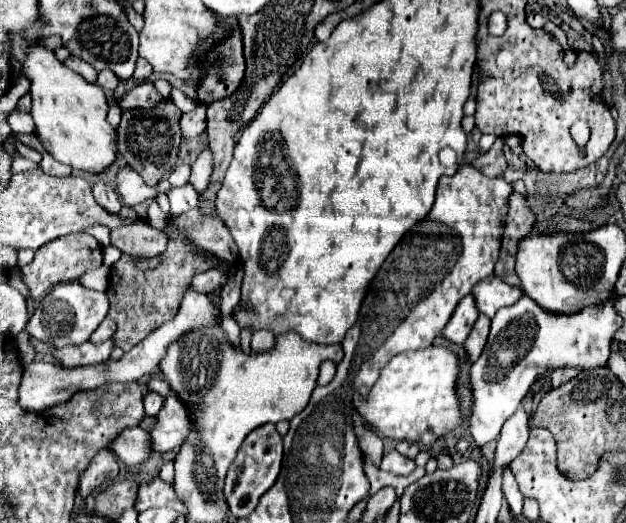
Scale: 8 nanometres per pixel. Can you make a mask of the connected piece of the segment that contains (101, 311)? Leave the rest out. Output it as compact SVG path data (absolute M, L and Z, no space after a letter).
M77 280L63 282L63 284L57 284L49 294L45 294L45 298L41 298L35 314L27 322L27 332L33 338L47 342L55 348L83 344L89 340L91 332L107 316L107 310L109 310L109 300L107 300L105 292L85 288Z

